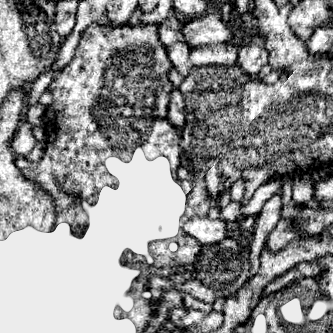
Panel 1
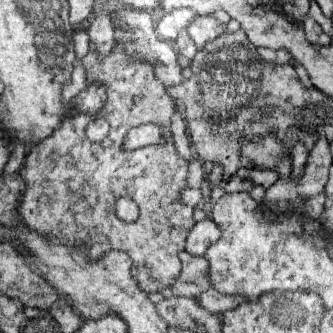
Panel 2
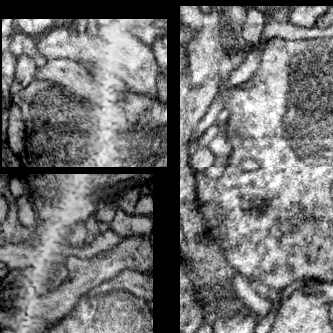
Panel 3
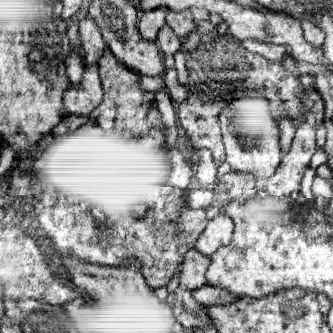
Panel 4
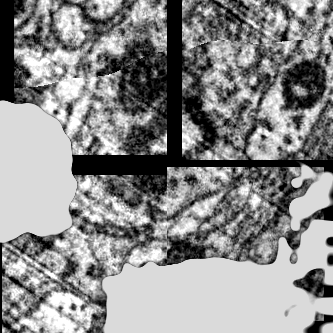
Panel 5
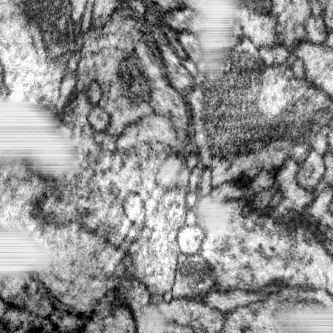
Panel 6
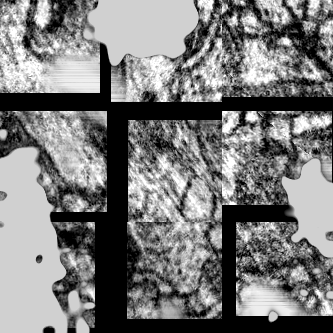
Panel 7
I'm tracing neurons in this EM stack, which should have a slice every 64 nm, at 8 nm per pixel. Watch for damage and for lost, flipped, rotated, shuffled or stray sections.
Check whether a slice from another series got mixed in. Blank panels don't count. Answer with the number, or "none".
5

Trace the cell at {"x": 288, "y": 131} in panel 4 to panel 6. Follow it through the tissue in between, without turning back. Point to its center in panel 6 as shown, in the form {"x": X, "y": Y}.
{"x": 296, "y": 198}

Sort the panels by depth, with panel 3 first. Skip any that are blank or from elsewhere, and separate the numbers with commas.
3, 1, 7, 6, 2, 4

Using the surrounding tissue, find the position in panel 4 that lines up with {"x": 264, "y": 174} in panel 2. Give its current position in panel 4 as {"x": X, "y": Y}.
{"x": 250, "y": 172}

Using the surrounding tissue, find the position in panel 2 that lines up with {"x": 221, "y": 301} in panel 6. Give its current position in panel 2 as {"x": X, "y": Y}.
{"x": 226, "y": 305}

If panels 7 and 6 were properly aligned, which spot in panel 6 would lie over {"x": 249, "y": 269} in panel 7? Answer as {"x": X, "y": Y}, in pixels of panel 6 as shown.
{"x": 221, "y": 166}

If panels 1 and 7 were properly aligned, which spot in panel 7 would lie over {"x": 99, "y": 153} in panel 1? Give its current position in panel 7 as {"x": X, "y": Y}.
{"x": 140, "y": 169}

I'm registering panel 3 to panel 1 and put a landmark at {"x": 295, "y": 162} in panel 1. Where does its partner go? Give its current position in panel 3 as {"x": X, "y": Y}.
{"x": 107, "y": 179}

